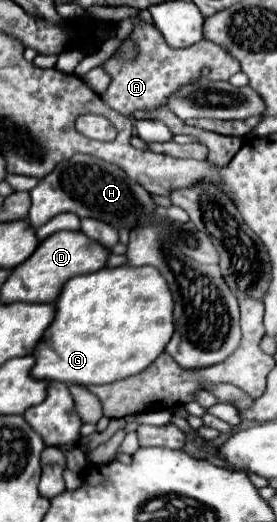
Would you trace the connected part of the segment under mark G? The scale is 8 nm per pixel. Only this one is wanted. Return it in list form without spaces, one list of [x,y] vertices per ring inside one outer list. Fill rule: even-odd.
[[[119,266],[119,268],[103,268],[103,270],[97,270],[93,274],[75,276],[65,284],[61,296],[57,298],[55,320],[47,328],[43,340],[39,342],[39,346],[33,354],[37,358],[37,364],[33,366],[33,376],[37,380],[59,380],[59,382],[65,382],[65,384],[111,384],[115,380],[125,380],[127,376],[135,376],[135,374],[143,372],[143,368],[147,368],[149,364],[153,364],[157,360],[157,356],[165,350],[167,342],[171,340],[173,330],[175,330],[173,328],[173,296],[171,296],[167,280],[163,280],[163,276],[157,268],[151,268],[151,266],[137,266],[137,268],[135,266]]]

